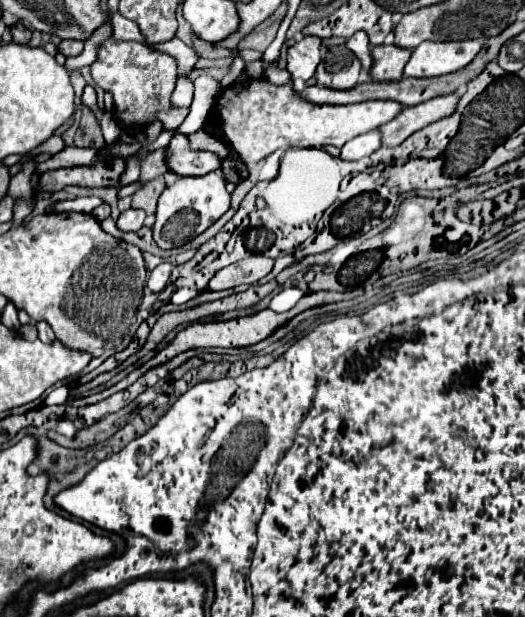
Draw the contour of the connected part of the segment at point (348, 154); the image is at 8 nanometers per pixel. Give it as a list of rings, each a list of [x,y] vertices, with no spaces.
[[[368,131],[368,133],[362,133],[354,139],[350,139],[344,147],[342,147],[342,159],[346,161],[356,161],[356,159],[362,159],[362,157],[368,157],[372,155],[376,149],[380,149],[382,141],[380,141],[380,131]]]

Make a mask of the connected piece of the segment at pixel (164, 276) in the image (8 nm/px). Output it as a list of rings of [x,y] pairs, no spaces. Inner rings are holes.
[[[164,261],[164,263],[160,263],[156,269],[152,269],[150,279],[148,279],[148,289],[150,289],[152,293],[160,293],[160,291],[166,287],[166,283],[168,283],[170,271],[172,271],[172,265],[170,265],[168,261]]]

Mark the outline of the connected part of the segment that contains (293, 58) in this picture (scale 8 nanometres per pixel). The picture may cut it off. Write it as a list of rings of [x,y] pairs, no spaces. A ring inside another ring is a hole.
[[[302,37],[296,45],[288,49],[288,65],[292,81],[308,81],[320,63],[320,39],[318,37]]]

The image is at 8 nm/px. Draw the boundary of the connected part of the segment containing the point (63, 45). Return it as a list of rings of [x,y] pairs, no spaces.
[[[60,41],[57,45],[57,49],[64,57],[70,57],[70,55],[80,55],[82,49],[84,49],[84,43],[82,41]]]

